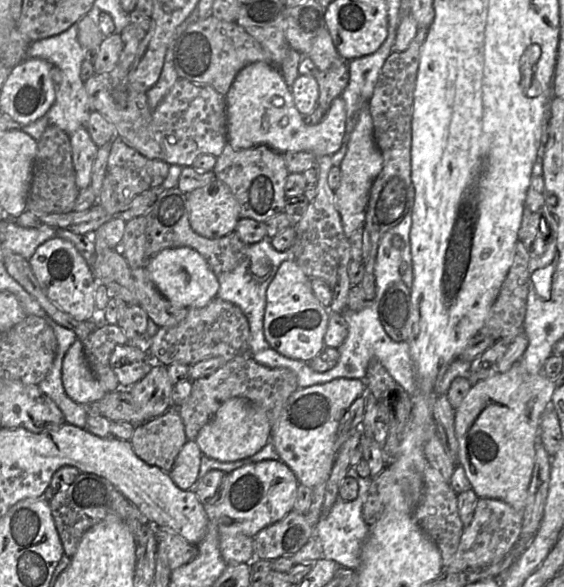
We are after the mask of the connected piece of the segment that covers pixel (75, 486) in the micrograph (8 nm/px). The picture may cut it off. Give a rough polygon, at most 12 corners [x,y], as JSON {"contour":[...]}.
{"contour":[[80,473],[49,502],[64,553],[109,514],[136,545],[146,518],[109,480]]}

